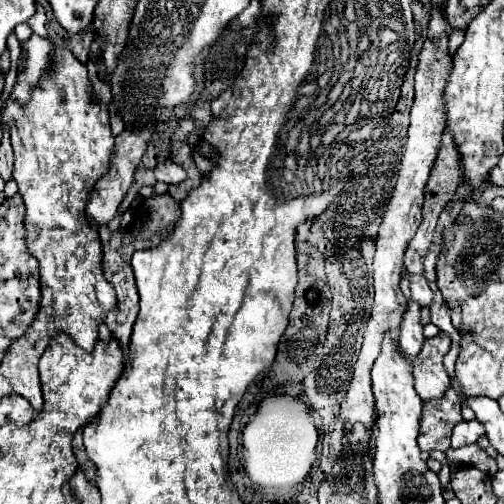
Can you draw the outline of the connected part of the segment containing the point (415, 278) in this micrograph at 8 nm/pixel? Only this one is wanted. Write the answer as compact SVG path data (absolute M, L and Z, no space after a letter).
M413 274L413 276L409 278L409 282L411 282L411 298L413 298L415 302L419 302L421 306L431 306L431 302L433 302L433 292L431 292L431 288L429 288L427 278L425 278L423 274Z

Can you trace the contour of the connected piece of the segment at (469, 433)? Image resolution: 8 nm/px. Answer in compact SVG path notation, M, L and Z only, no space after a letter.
M463 420L453 428L451 448L463 448L467 444L475 444L479 436L483 436L483 426L477 420L471 420L471 422Z

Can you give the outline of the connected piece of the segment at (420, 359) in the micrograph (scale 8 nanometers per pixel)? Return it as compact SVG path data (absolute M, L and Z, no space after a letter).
M439 332L437 336L425 340L423 350L413 362L413 378L415 390L423 402L443 398L449 388L449 374L443 366L443 356L451 348L451 336Z

